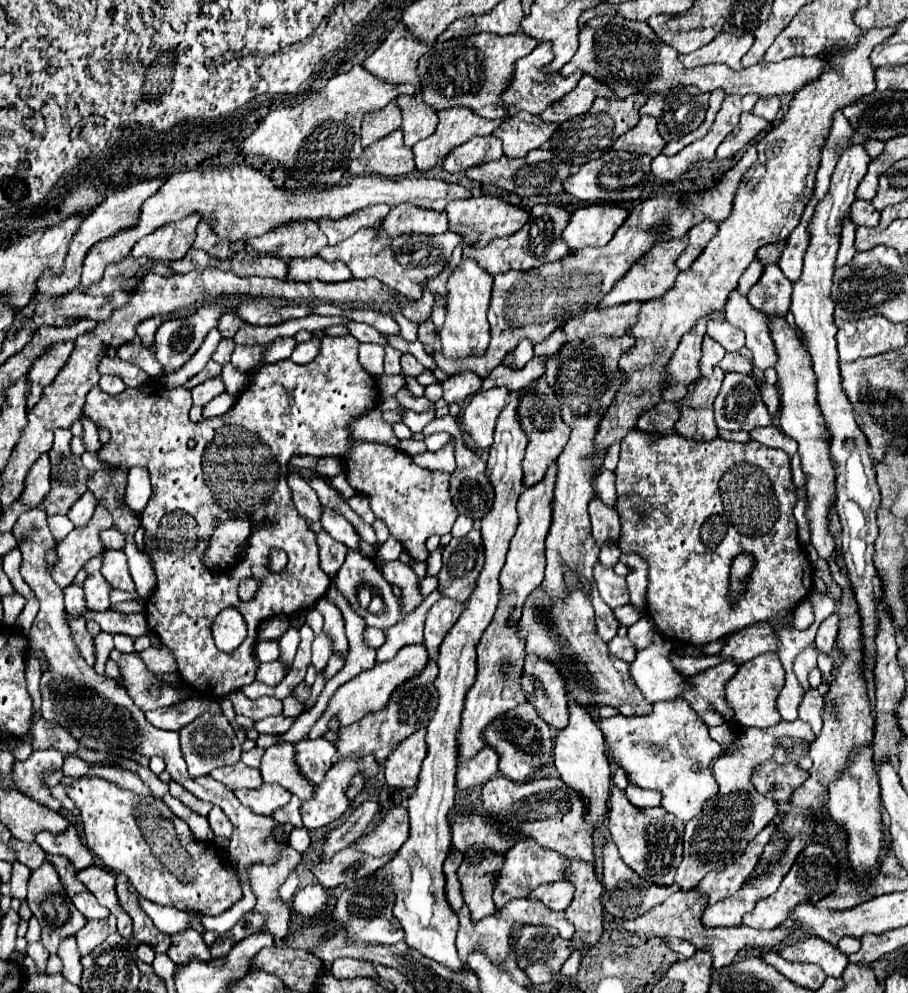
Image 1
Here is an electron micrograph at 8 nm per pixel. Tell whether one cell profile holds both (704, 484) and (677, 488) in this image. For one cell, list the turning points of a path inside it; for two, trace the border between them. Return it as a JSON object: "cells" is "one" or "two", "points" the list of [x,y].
{"cells":"one","points":[[692,494]]}

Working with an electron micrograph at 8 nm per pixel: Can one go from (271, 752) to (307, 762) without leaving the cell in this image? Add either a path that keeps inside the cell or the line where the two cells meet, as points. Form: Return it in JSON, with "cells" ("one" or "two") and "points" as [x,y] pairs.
{"cells":"two","points":[[295,745],[295,764],[298,764],[299,772],[302,772],[303,776],[307,777],[307,780],[310,780],[317,786]]}

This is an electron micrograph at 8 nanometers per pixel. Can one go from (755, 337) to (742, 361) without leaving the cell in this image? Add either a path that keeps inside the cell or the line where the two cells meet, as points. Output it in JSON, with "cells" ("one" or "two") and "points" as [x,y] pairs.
{"cells":"two","points":[[745,346],[751,351],[751,356],[753,356],[753,364],[755,365],[757,371]]}

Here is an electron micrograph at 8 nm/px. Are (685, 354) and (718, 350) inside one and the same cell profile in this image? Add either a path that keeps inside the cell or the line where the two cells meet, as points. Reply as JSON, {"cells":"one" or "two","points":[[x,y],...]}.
{"cells":"two","points":[[701,377],[699,367],[697,366],[697,364],[701,357],[702,339],[704,338],[704,335],[707,334]]}

